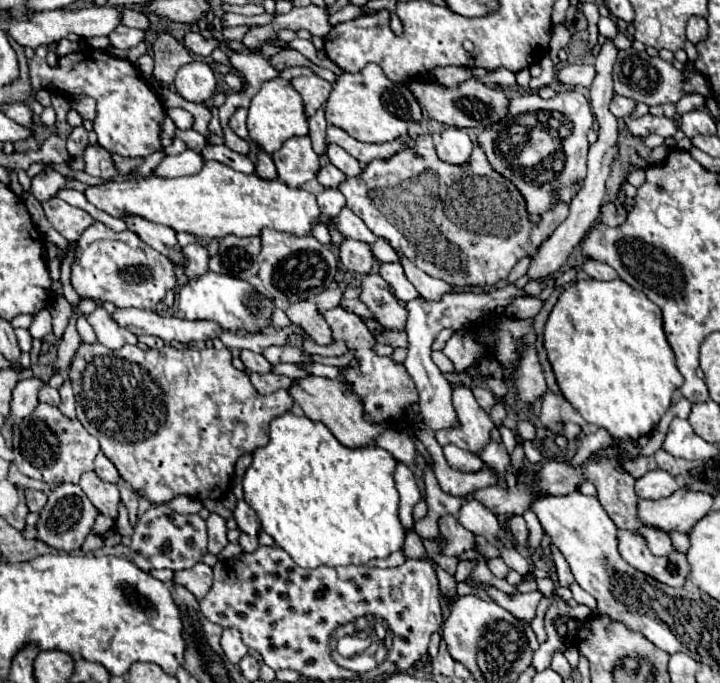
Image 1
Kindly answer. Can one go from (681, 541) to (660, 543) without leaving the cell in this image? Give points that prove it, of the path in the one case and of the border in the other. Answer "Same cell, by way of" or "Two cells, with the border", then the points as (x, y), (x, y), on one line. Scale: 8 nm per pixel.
Two cells, with the border (666, 531), (666, 534), (668, 534), (668, 536), (670, 537), (670, 540), (672, 541), (672, 544), (674, 545), (675, 549)

